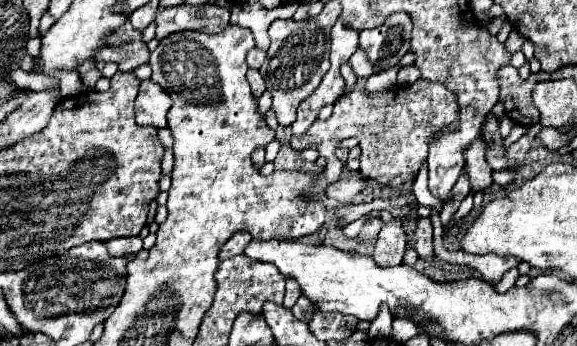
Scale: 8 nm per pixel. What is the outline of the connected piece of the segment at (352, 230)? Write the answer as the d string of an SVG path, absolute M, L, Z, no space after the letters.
M372 211L369 214L363 216L362 218L348 224L347 226L345 226L342 229L342 231L344 232L344 234L347 237L354 238L360 233L362 227L366 223L367 219L369 219L371 217L373 218L373 217L379 217L379 216L380 216L379 211Z

